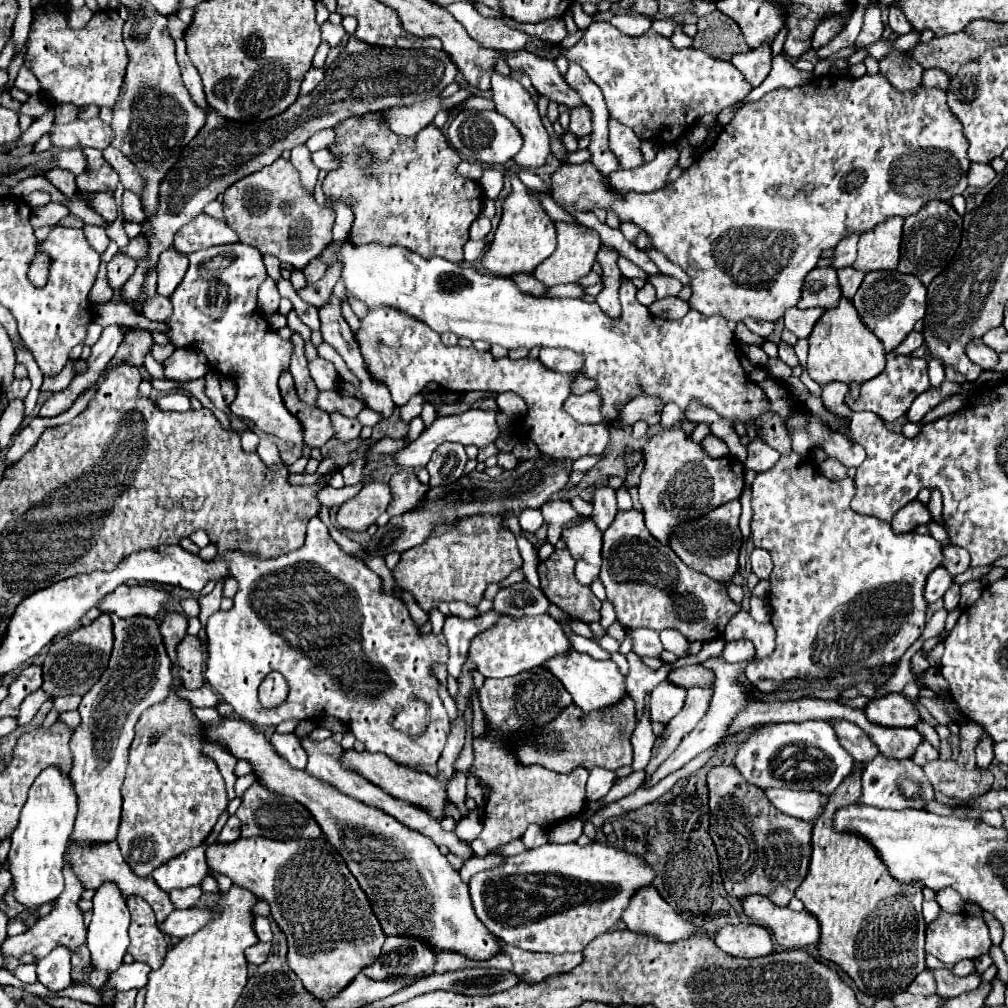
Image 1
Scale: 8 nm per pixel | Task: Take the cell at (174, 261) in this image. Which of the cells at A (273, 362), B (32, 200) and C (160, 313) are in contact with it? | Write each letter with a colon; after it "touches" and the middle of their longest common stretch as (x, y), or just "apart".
A: touches (183, 276)
B: apart
C: touches (162, 295)

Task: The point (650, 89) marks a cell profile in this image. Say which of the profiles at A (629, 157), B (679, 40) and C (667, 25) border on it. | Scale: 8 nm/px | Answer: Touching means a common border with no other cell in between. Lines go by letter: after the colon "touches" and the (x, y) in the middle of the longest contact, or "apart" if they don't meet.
A: touches (627, 127)
B: touches (678, 47)
C: touches (659, 34)

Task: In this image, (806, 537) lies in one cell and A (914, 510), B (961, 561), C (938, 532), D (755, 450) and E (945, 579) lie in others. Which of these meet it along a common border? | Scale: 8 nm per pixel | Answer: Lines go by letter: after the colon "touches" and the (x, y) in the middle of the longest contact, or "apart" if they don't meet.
A: touches (898, 532)
B: touches (943, 555)
C: touches (937, 540)
D: touches (770, 467)
E: touches (926, 581)

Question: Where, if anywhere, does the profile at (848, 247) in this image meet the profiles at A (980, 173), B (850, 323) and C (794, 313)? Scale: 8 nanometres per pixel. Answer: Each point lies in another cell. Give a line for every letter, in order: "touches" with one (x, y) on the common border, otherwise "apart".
A: apart
B: apart
C: apart

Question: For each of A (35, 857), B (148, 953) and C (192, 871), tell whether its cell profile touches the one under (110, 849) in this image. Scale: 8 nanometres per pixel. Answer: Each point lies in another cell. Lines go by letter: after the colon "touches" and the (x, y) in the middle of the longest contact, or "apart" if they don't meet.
A: touches (65, 852)
B: touches (148, 904)
C: touches (158, 885)

